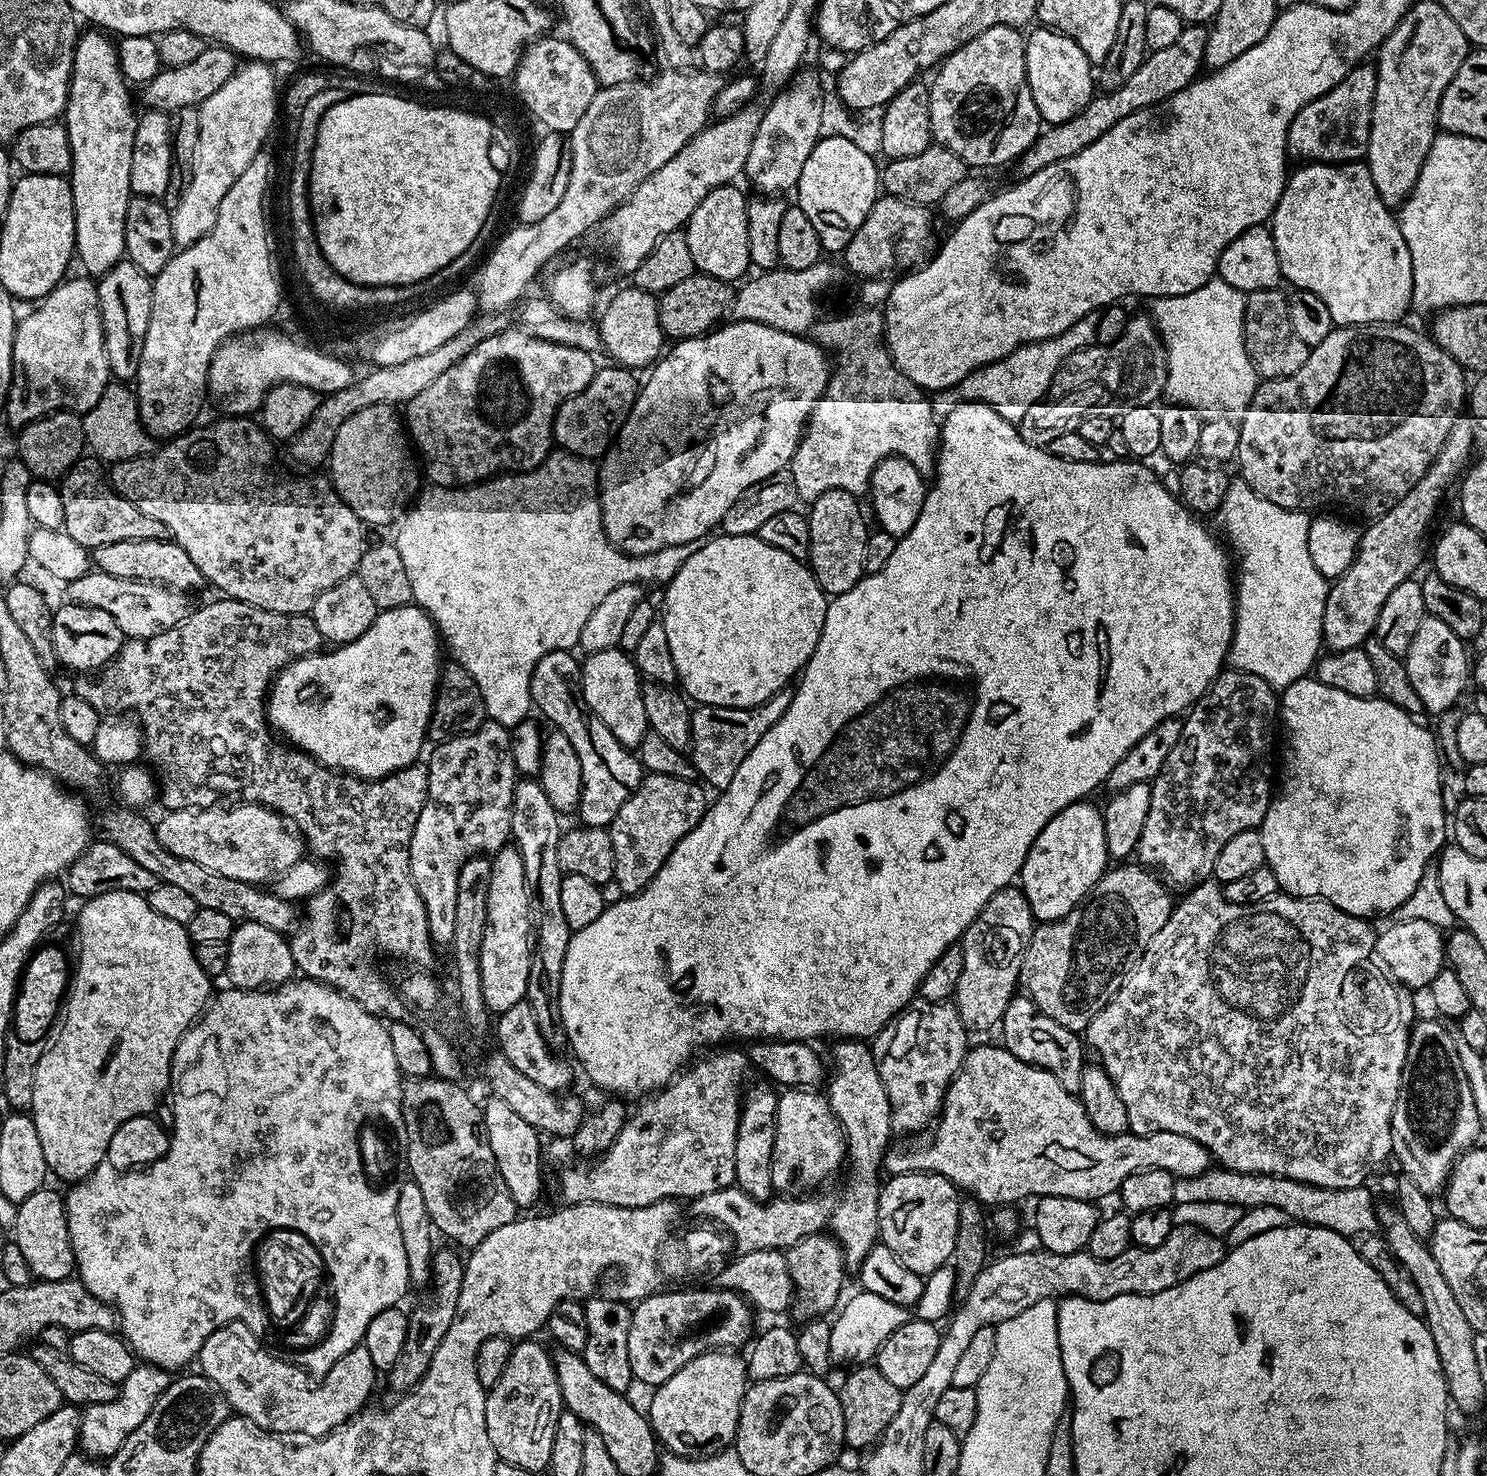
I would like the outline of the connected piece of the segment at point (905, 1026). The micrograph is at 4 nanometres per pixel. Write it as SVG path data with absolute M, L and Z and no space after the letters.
M920 1002L909 1006L874 1037L870 1047L882 1086L886 1086L890 1098L893 1133L901 1132L901 1137L908 1138L935 1125L952 1079L960 1072L970 1051L968 1039L970 1033L952 1002Z

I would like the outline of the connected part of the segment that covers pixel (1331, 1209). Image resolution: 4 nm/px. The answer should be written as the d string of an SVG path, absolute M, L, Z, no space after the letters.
M1219 1166L1209 1167L1197 1176L1182 1176L1174 1186L1174 1201L1182 1202L1230 1202L1242 1210L1274 1206L1284 1210L1289 1221L1298 1224L1313 1224L1326 1230L1334 1230L1349 1238L1360 1238L1377 1231L1377 1201L1372 1201L1368 1186L1359 1188L1319 1188L1303 1184L1285 1176L1267 1176L1261 1172L1235 1172Z

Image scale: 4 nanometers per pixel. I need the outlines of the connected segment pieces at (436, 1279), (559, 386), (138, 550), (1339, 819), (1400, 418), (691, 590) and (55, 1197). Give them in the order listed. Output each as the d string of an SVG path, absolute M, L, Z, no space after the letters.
M437 1247L432 1255L432 1296L426 1297L416 1309L408 1312L406 1343L402 1345L402 1354L398 1354L398 1362L386 1374L386 1380L392 1388L411 1390L420 1385L426 1370L430 1370L430 1362L434 1362L434 1350L442 1346L446 1330L450 1330L450 1322L454 1322L454 1314L458 1310L458 1294L462 1290L465 1257L455 1247L447 1247Z
M516 326L478 342L446 374L434 378L422 394L406 405L406 428L411 443L414 448L416 443L424 459L424 472L432 479L429 481L438 488L463 488L491 481L501 474L533 472L553 451L552 427L562 402L581 392L598 371L598 364L592 360L593 353L539 340Z
M139 540L138 542L112 542L110 546L91 549L90 560L99 571L114 574L118 578L150 580L154 584L167 584L180 592L195 593L195 588L205 587L202 570L194 566L190 554L182 550L175 540Z
M1305 678L1294 682L1290 687L1283 689L1278 696L1278 720L1284 724L1284 773L1279 773L1278 787L1275 789L1272 800L1268 803L1266 810L1266 818L1262 818L1258 831L1262 834L1262 850L1264 851L1264 863L1267 868L1274 870L1274 878L1278 878L1281 889L1289 896L1305 896L1307 900L1325 900L1334 906L1338 906L1338 910L1342 910L1351 916L1363 916L1365 918L1373 918L1379 912L1395 913L1401 906L1402 902L1406 902L1406 898L1410 898L1410 894L1414 894L1414 886L1418 886L1418 882L1422 878L1422 874L1426 870L1426 866L1433 863L1437 859L1438 853L1445 847L1446 841L1446 812L1444 816L1444 796L1440 793L1440 764L1442 765L1442 756L1438 751L1438 740L1435 735L1432 736L1419 723L1417 717L1411 716L1406 710L1402 710L1398 706L1394 706L1389 700L1381 700L1371 696L1355 696L1354 694L1346 694L1346 690L1334 690L1334 686L1326 686L1320 680L1315 678Z
M1404 322L1390 324L1350 324L1336 326L1322 342L1311 345L1306 362L1292 376L1283 376L1273 380L1261 379L1256 385L1252 401L1243 409L1239 417L1240 437L1236 451L1235 467L1240 467L1239 479L1254 490L1266 502L1274 502L1274 506L1282 506L1286 510L1303 512L1320 508L1323 504L1333 504L1334 507L1349 508L1352 512L1361 512L1367 518L1375 518L1386 514L1416 485L1418 478L1430 470L1434 458L1438 458L1438 450L1442 450L1442 442L1446 442L1446 434L1450 434L1450 426L1454 426L1458 413L1466 404L1466 382L1464 384L1465 369L1446 350L1437 346L1431 335L1415 332L1407 328Z
M716 534L705 539L696 547L694 554L690 558L686 558L686 562L682 562L678 574L674 574L674 578L663 589L663 592L662 623L666 626L666 639L670 641L670 658L674 662L676 679L683 695L692 702L722 706L723 708L753 708L764 704L775 692L781 692L784 688L789 687L797 679L798 673L807 664L808 659L812 657L818 646L822 626L826 622L826 610L829 602L829 597L818 586L811 568L805 561L786 554L786 550L778 550L769 544L764 545L760 541L759 535L726 536Z
M51 1186L34 1190L30 1198L17 1204L17 1217L10 1229L10 1236L26 1257L26 1266L30 1266L33 1277L42 1280L67 1280L76 1272L64 1196L56 1193Z

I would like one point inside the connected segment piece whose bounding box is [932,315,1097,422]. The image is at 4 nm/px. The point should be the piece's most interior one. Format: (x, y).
(1011, 385)

